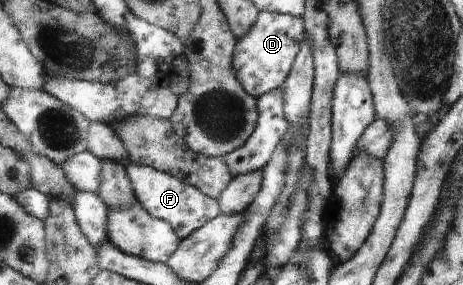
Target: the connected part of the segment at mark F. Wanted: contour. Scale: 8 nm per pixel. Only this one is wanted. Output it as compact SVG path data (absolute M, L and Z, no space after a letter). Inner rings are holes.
M135 162L127 165L126 173L130 177L138 202L159 220L170 222L180 242L221 213L216 199L168 173Z

